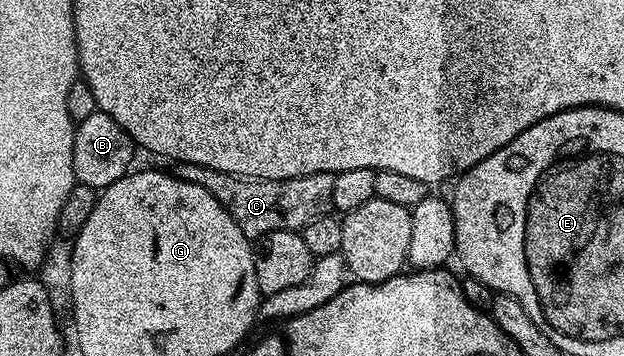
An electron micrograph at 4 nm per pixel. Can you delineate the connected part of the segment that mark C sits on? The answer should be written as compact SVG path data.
M191 162L181 163L177 177L200 184L200 188L212 192L216 200L240 224L240 232L251 240L261 240L273 230L296 230L301 232L312 220L331 213L333 174L309 174L299 178L285 178L268 182L261 178L239 178L237 174L225 174L216 168L204 168Z

